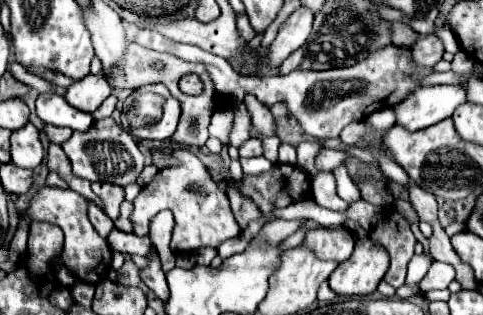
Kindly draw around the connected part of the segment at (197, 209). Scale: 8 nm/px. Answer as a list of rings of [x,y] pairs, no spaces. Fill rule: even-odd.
[[[177,149],[173,151],[173,157],[177,157],[177,167],[161,169],[149,185],[141,189],[141,193],[135,197],[131,223],[133,231],[137,235],[149,233],[149,221],[161,211],[169,209],[175,217],[175,229],[171,237],[171,249],[175,253],[193,253],[201,247],[219,247],[223,241],[237,237],[241,233],[231,209],[229,199],[225,197],[225,191],[217,187],[217,183],[211,179],[207,167],[195,157],[189,149]]]

